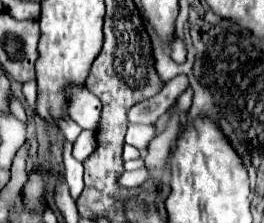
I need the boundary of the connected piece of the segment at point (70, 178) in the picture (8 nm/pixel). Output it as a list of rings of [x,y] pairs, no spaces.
[[[66,142],[64,144],[64,168],[66,168],[66,182],[70,188],[70,194],[74,200],[78,200],[84,182],[82,182],[82,164],[78,160],[74,160],[72,156],[72,144]]]

